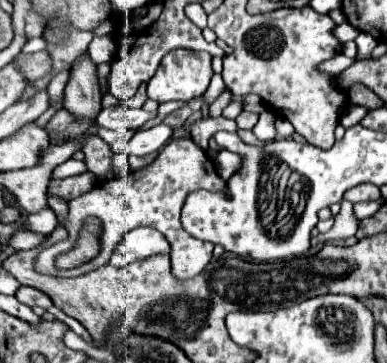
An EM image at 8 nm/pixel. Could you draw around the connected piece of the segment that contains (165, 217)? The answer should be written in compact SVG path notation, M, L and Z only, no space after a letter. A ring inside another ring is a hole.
M178 138L172 140L162 154L148 166L124 176L124 178L112 178L102 182L100 186L94 186L90 192L82 194L80 198L74 198L68 202L70 214L68 214L68 238L64 242L58 242L46 250L40 252L38 256L38 270L50 276L80 276L86 274L88 270L94 270L102 264L106 264L110 260L110 254L114 252L114 246L124 238L126 232L140 228L140 226L152 226L156 230L160 230L170 246L172 246L172 274L176 278L192 278L196 274L200 274L204 270L204 266L210 262L212 258L212 250L214 244L210 242L202 242L190 234L186 234L186 230L182 228L180 222L180 212L182 206L186 202L186 196L194 190L212 190L212 192L220 192L226 188L226 180L222 180L216 172L216 164L214 160L194 144L192 138ZM86 218L98 218L102 222L102 250L98 252L96 258L80 264L78 268L70 268L70 270L62 270L56 266L56 258L60 254L66 254L70 250L74 250L74 242L78 242L82 226L86 226Z

